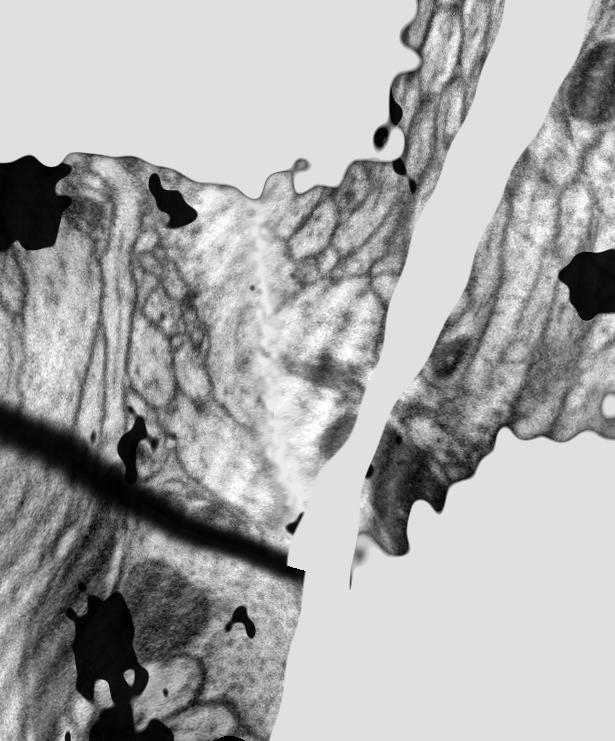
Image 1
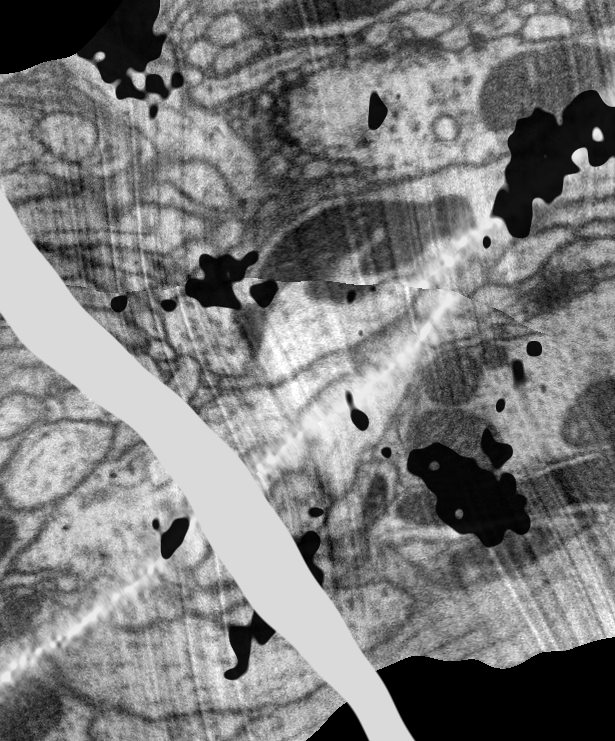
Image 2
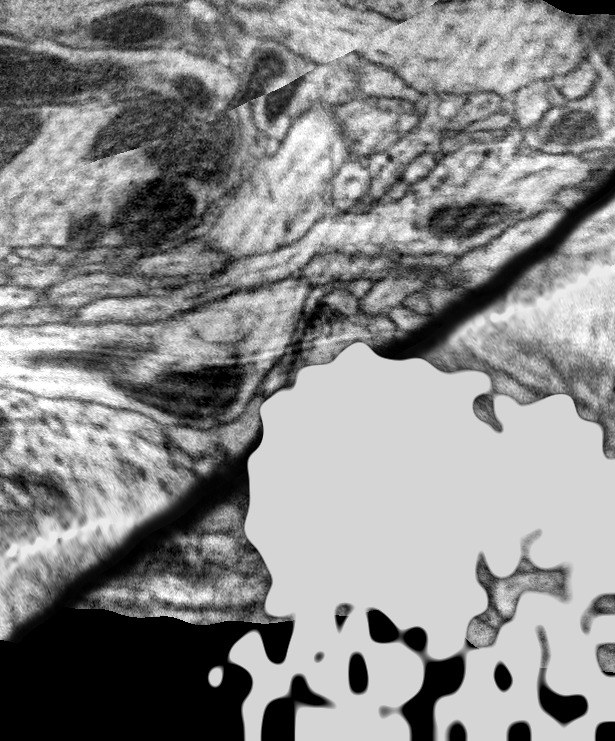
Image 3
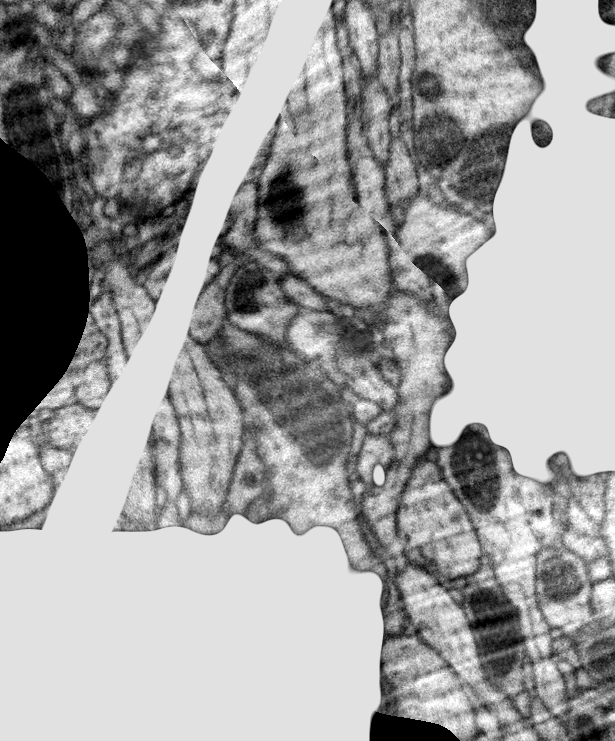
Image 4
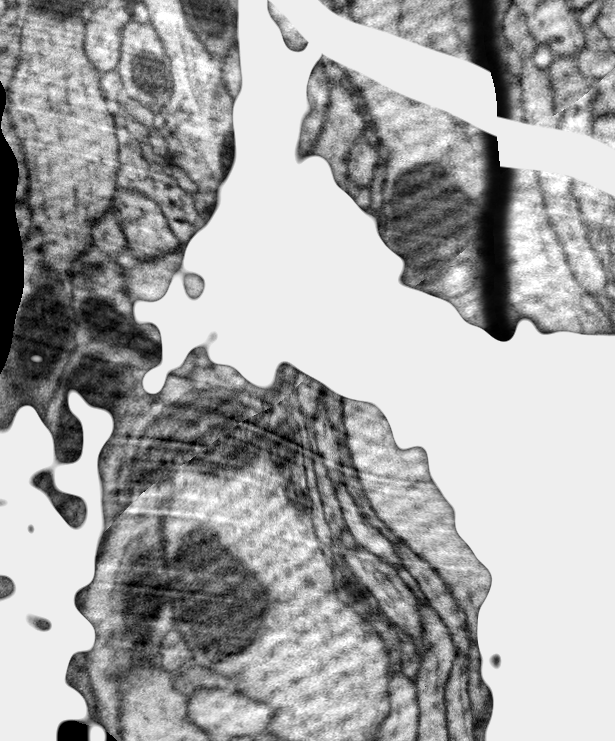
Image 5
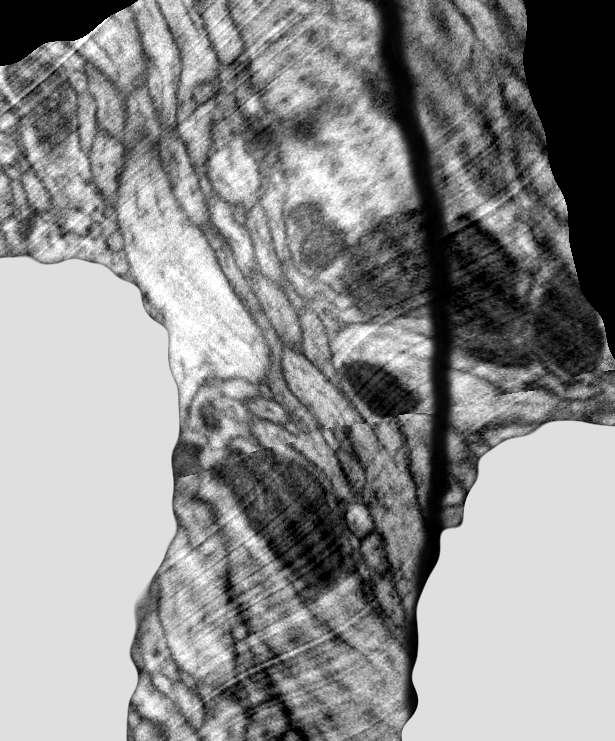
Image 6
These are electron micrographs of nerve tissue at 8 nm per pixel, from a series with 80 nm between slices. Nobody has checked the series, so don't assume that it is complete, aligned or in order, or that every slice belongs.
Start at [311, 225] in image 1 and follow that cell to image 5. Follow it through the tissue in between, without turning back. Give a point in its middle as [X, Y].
[363, 157]

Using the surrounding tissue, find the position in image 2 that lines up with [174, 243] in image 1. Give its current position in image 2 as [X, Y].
[133, 551]

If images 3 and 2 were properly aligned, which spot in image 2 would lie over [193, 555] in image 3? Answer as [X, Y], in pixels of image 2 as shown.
[243, 22]

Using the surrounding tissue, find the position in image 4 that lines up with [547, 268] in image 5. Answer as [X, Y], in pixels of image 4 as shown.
[131, 326]

